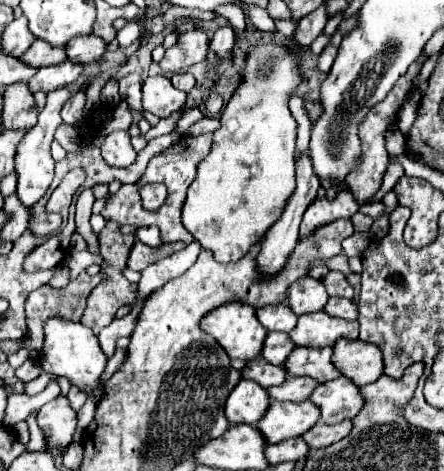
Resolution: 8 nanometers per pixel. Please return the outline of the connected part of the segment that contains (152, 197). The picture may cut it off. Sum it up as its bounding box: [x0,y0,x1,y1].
[140,184,166,210]

